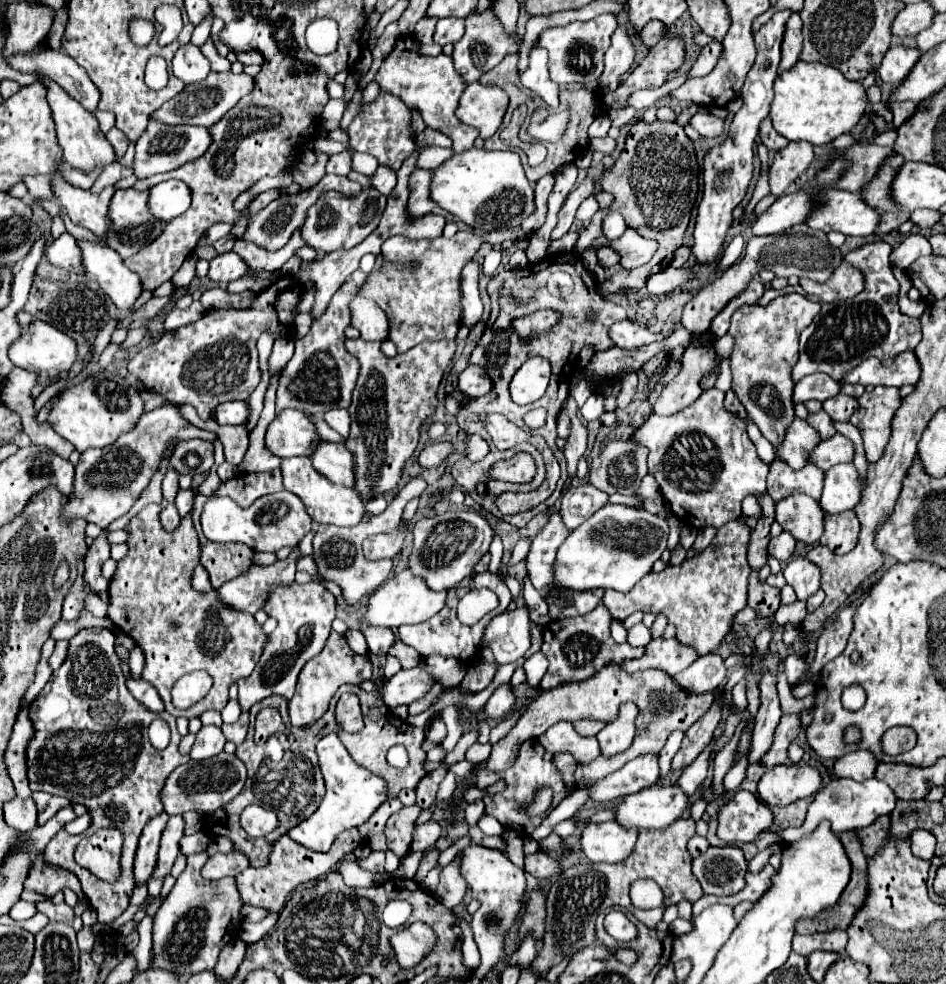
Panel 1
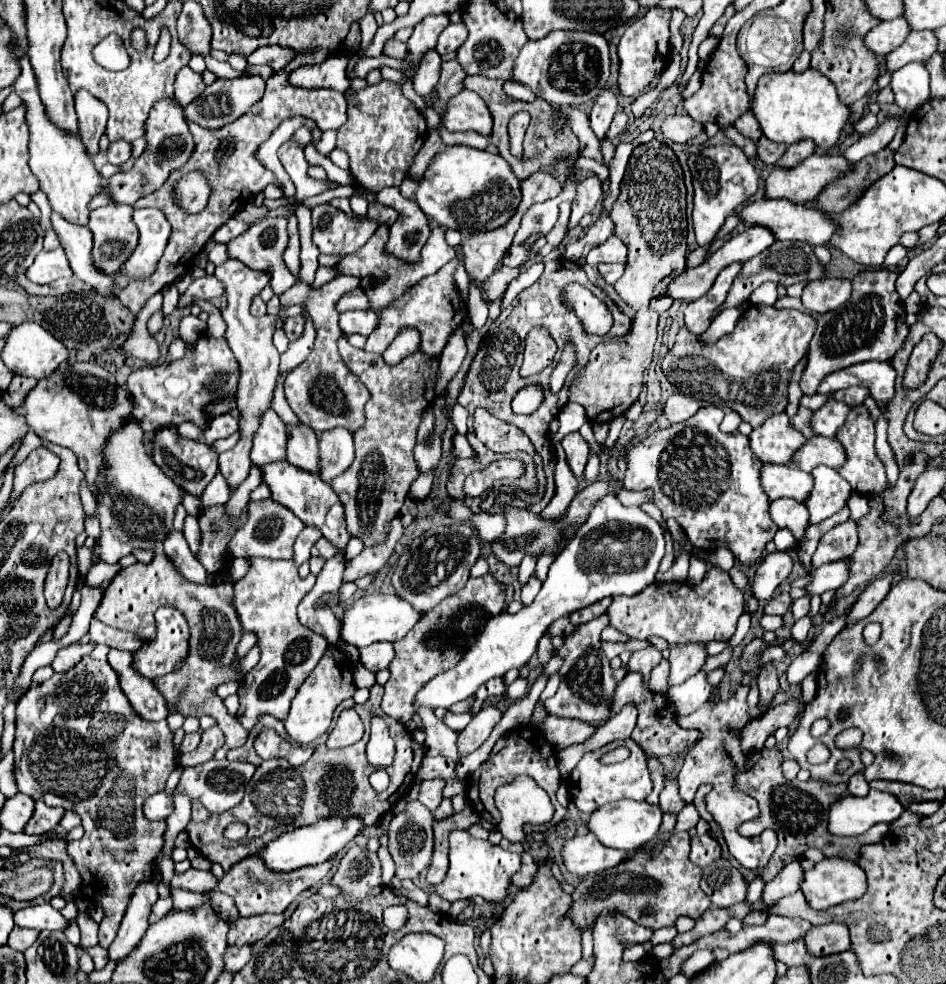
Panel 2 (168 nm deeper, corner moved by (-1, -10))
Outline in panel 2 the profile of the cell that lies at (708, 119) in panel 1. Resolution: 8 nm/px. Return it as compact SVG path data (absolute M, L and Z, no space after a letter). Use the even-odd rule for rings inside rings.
M671 115L661 123L661 135L673 143L687 143L703 131L703 125L689 115Z

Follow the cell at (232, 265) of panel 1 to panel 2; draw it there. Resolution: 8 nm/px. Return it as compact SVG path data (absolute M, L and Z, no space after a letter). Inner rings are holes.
M213 275L199 277L199 279L193 279L193 283L187 287L187 291L179 297L177 309L191 307L199 299L209 301L209 299L221 297L221 295L223 295L223 285L217 281L217 277L213 277Z

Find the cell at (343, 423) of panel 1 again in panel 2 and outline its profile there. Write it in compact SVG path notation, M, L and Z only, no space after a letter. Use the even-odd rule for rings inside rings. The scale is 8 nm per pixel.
M331 429L319 437L319 477L331 483L353 463L353 435L347 429Z

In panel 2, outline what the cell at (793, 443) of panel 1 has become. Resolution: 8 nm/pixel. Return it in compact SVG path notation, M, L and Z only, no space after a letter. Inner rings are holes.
M787 413L771 415L761 427L749 435L749 445L755 457L763 463L789 463L791 455L803 445L805 437L791 427Z

